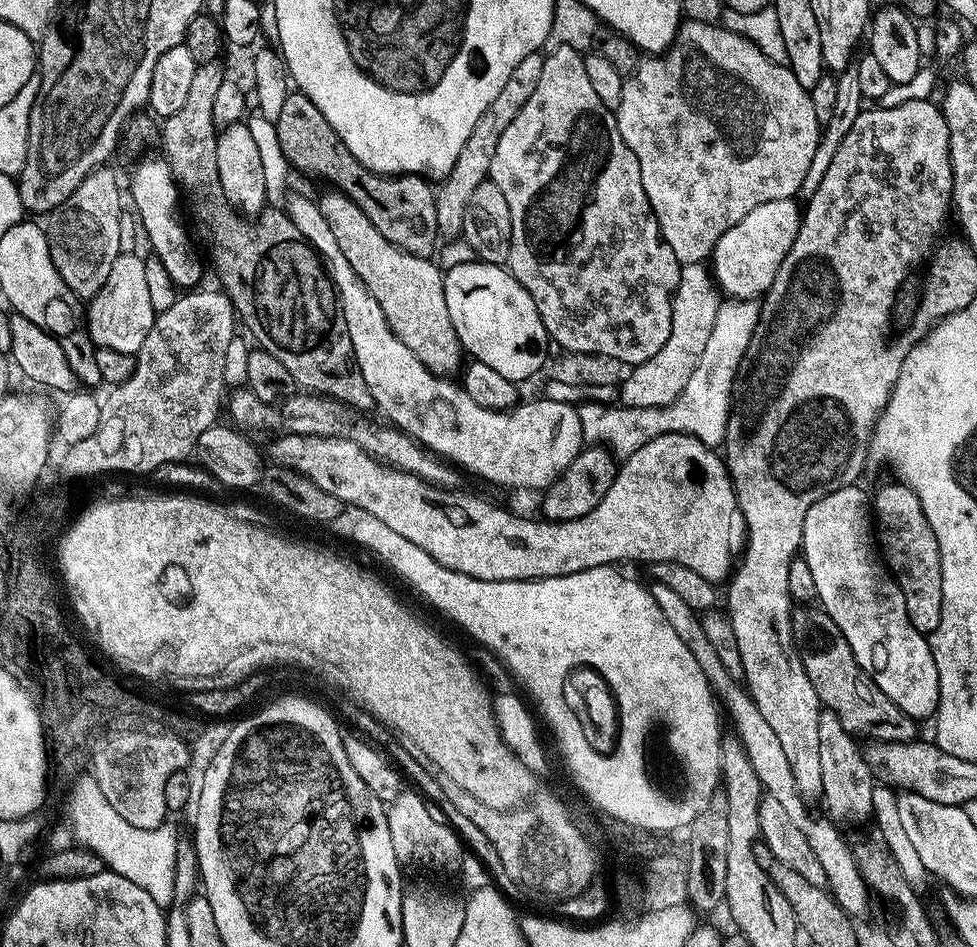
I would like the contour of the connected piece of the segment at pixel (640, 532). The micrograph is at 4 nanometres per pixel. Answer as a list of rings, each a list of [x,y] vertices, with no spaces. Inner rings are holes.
[[[681,432],[654,438],[642,448],[644,452],[640,451],[636,460],[630,460],[632,464],[624,460],[628,468],[622,463],[619,465],[624,476],[616,474],[616,479],[596,507],[576,519],[536,522],[510,514],[476,496],[474,503],[480,512],[476,512],[476,548],[468,544],[468,552],[472,552],[469,576],[480,581],[539,580],[612,566],[617,563],[615,560],[648,560],[649,565],[681,564],[711,582],[724,580],[727,576],[729,579],[746,547],[744,515],[736,501],[736,487],[732,484],[729,465],[723,464],[712,453],[715,451],[697,436]],[[684,452],[692,452],[692,472],[684,472]],[[684,484],[692,484],[692,496],[684,496]]]

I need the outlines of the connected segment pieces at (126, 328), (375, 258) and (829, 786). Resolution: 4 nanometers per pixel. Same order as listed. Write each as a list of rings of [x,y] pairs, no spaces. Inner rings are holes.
[[[121,254],[110,266],[103,283],[86,304],[86,332],[95,347],[109,348],[116,352],[135,354],[139,352],[146,334],[150,334],[152,323],[158,313],[150,304],[146,286],[145,261],[133,254]]]
[[[331,190],[324,197],[319,197],[318,203],[326,222],[330,222],[330,230],[334,230],[334,242],[338,242],[338,250],[346,254],[346,262],[354,266],[354,274],[362,278],[366,290],[378,302],[382,308],[382,314],[386,318],[388,328],[418,358],[418,362],[439,378],[451,377],[451,372],[459,373],[460,356],[462,349],[460,339],[450,322],[450,310],[446,310],[446,294],[444,293],[444,277],[440,269],[431,259],[422,256],[411,256],[408,252],[401,251],[389,244],[387,238],[377,230],[372,218],[368,218],[365,209],[357,204],[343,192]]]
[[[831,710],[821,711],[818,718],[818,742],[822,758],[822,790],[824,791],[822,804],[828,807],[828,812],[832,815],[831,823],[836,826],[860,824],[873,815],[871,794],[874,780],[867,765],[861,763],[857,753],[856,756],[852,753],[851,746],[847,744],[848,739],[850,734],[842,726],[840,717]]]

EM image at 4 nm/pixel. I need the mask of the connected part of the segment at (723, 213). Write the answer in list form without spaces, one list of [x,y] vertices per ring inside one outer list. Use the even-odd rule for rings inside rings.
[[[685,19],[681,23],[674,39],[676,44],[687,44],[694,49],[688,64],[681,66],[680,76],[676,76],[674,65],[667,64],[664,60],[648,60],[645,62],[644,68],[642,64],[635,69],[636,80],[628,78],[623,81],[620,101],[614,109],[618,130],[622,134],[626,146],[630,146],[630,150],[634,150],[634,158],[638,158],[638,166],[642,170],[642,190],[646,190],[646,198],[649,206],[652,207],[652,215],[655,216],[660,227],[660,235],[664,237],[664,243],[670,246],[670,250],[674,250],[681,266],[707,261],[722,234],[725,234],[728,228],[741,223],[744,218],[750,216],[754,206],[762,206],[762,202],[773,202],[774,199],[795,197],[796,191],[803,186],[804,179],[807,178],[808,171],[811,170],[812,163],[816,160],[816,146],[820,132],[822,132],[822,125],[814,114],[809,89],[800,85],[798,78],[794,78],[791,68],[781,67],[777,61],[770,59],[760,48],[756,51],[756,86],[750,88],[746,80],[738,78],[738,72],[720,66],[702,46],[698,46],[698,42],[700,42],[698,38],[702,38],[706,34],[706,30],[698,30],[698,26],[692,26],[692,28],[687,28],[687,26],[690,26],[690,19]],[[692,92],[696,92],[696,96],[700,96],[700,100],[716,100],[716,104],[708,104],[708,108],[712,108],[712,112],[708,112],[708,116],[704,116],[704,112],[700,112],[700,108],[688,108],[688,101],[692,100]]]

